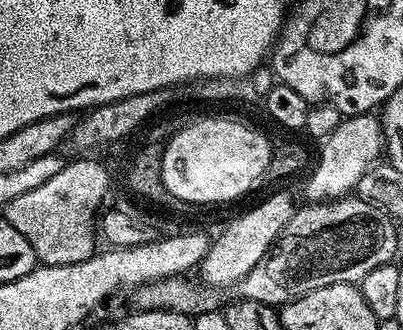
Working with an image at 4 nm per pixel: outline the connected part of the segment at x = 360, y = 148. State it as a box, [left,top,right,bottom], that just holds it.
[308,112,386,202]

